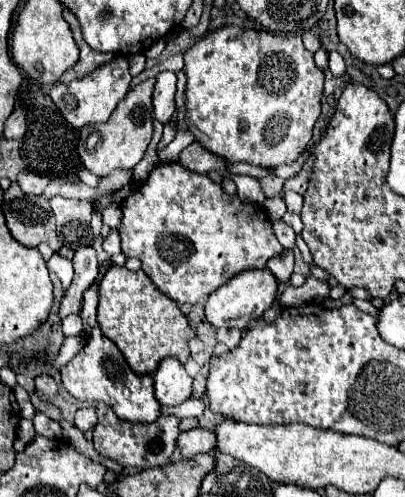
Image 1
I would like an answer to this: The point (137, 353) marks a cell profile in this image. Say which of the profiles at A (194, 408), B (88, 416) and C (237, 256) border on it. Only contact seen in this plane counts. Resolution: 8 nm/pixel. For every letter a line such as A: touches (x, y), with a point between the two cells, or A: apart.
A: apart
B: apart
C: touches (159, 289)

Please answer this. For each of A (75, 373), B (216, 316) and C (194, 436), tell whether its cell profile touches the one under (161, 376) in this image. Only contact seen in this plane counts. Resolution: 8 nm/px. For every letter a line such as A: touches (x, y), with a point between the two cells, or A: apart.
A: touches (154, 392)
B: apart
C: apart

